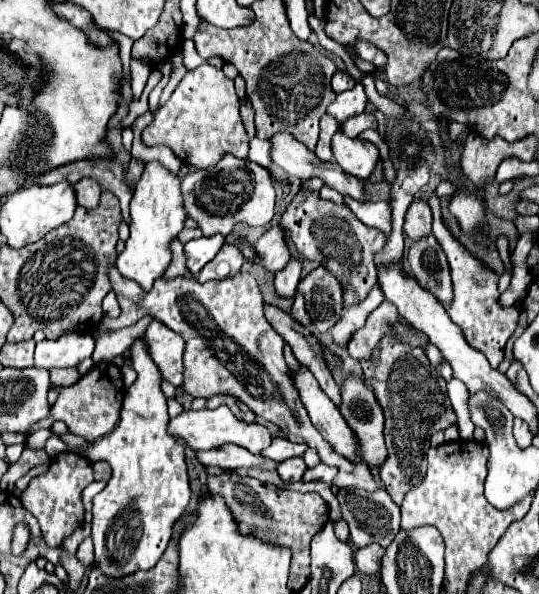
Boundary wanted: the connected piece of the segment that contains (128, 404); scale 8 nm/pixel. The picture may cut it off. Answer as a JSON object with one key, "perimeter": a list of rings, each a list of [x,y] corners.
{"perimeter":[[[144,337],[134,339],[122,361],[136,371],[136,381],[126,389],[116,429],[92,443],[88,457],[108,461],[112,477],[92,501],[92,539],[96,567],[106,575],[122,577],[138,569],[152,569],[162,557],[174,521],[190,501],[190,477],[184,445],[168,433],[168,405],[162,393],[162,371],[152,361]]]}

